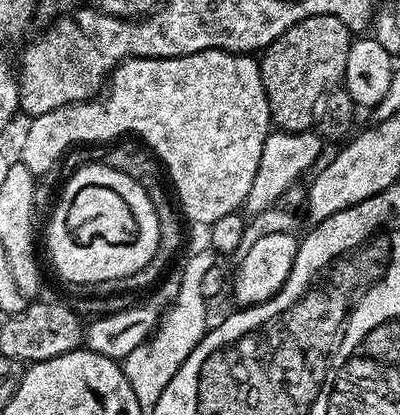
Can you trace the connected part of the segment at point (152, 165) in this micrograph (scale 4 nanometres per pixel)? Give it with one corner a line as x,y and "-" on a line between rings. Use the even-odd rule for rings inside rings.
133,142
114,143
110,147
113,149
106,156
103,156
103,160
110,168
119,170
123,174
130,176
135,182
139,182
139,186
143,186
147,198
151,198
151,206
155,206
155,214
157,215
159,230
161,231
159,246
155,250
151,262
147,262
147,266
143,266
143,270
135,270
135,274
127,274
118,280
80,285
79,292
82,292
85,296
117,296
120,292
137,292
140,288
151,287
164,274
165,267
172,262
173,255
176,254
177,247
181,244
181,224
183,225
183,220
179,215
178,209
175,207
174,197
171,195
170,189
163,179
163,172
159,167
158,161
144,147
141,147
142,149
136,148
133,144
125,143
-
161,176
163,181
161,181

